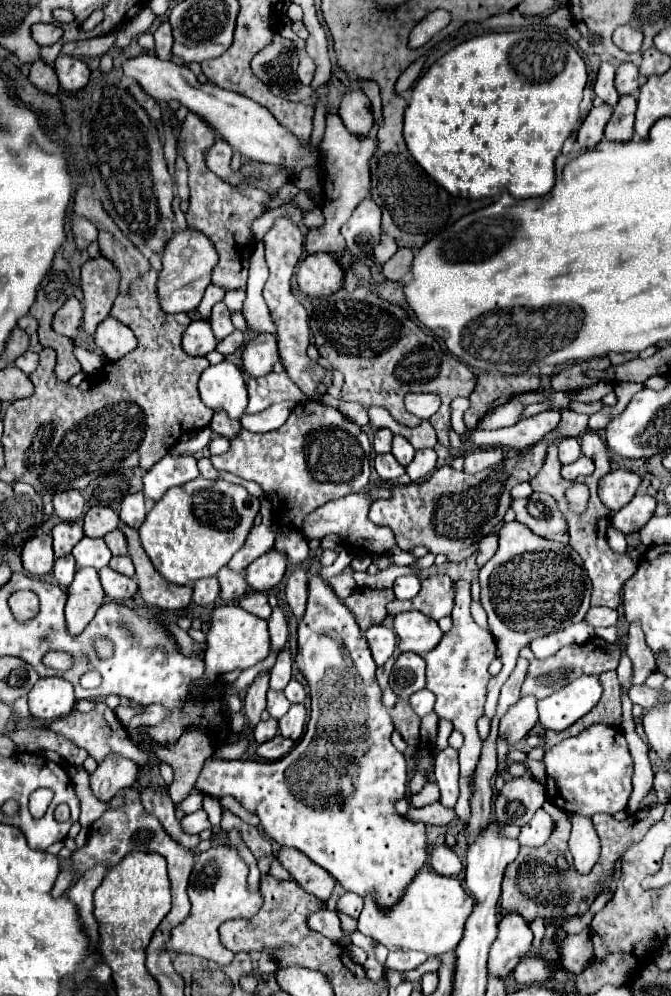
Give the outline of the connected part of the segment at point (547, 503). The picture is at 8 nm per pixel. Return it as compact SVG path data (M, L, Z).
M533 493L527 499L513 499L513 511L517 521L527 525L535 535L541 535L551 541L567 543L567 523L557 509L557 503L551 495Z

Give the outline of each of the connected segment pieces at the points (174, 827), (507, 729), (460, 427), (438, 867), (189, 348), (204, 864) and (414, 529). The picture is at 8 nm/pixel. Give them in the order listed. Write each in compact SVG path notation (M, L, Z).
M149 785L149 787L145 787L145 789L141 791L141 799L143 799L143 807L145 807L149 813L157 815L157 819L161 821L161 825L165 827L165 831L167 831L177 843L181 843L181 845L187 847L187 849L197 847L197 843L201 841L199 835L189 835L189 833L185 833L185 831L181 829L181 821L179 821L177 815L175 815L175 805L173 805L169 793L161 791L161 785Z
M521 697L515 707L509 707L509 713L501 717L499 735L503 735L509 745L515 745L533 729L537 717L537 699Z
M458 397L451 403L451 427L453 427L459 435L465 435L465 433L467 433L467 427L465 427L463 415L468 408L468 398Z
M435 847L429 855L429 865L439 875L459 875L461 873L461 861L449 847Z
M203 319L191 321L191 325L183 333L183 349L189 355L207 355L209 351L215 351L217 339L211 331L211 323Z
M211 847L209 851L199 853L187 887L191 913L183 923L173 927L173 935L169 937L169 943L165 943L165 951L173 955L197 955L219 965L229 965L233 961L233 953L223 947L217 927L229 919L253 917L261 907L261 895L247 891L247 875L249 867L231 847Z
M547 435L525 453L509 457L497 467L489 467L477 475L443 465L441 469L435 469L421 485L393 485L389 499L379 499L371 505L369 519L377 525L391 527L401 549L423 545L435 555L443 553L451 563L461 563L477 551L479 539L501 523L505 511L509 509L513 485L529 481L537 475L541 463L545 461L547 447L553 443L553 435Z

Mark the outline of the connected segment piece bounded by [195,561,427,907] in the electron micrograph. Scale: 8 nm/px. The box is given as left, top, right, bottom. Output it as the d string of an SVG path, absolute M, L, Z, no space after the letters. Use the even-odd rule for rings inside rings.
M313 563L309 565L307 569L307 575L309 575L309 599L307 599L307 611L303 615L303 619L299 621L299 631L297 631L297 641L299 641L299 649L297 649L297 657L295 657L295 665L299 667L299 671L303 673L303 677L307 679L309 683L309 693L311 693L311 715L309 715L309 723L307 723L307 729L305 729L305 735L299 739L299 743L295 745L295 749L285 755L285 759L281 761L253 761L253 759L243 759L243 761L223 761L223 759L217 759L215 755L211 755L203 769L201 769L201 775L195 783L195 789L203 795L211 795L211 797L235 797L247 811L255 813L259 819L261 819L261 827L263 831L275 839L281 847L295 847L299 851L303 851L313 863L317 863L319 867L327 869L341 885L345 891L353 891L357 895L365 895L365 891L373 891L377 895L377 903L381 903L381 907L391 907L393 903L397 903L397 899L401 897L401 893L405 891L405 887L411 883L411 879L415 877L415 873L425 865L425 857L427 857L427 841L425 841L425 827L423 823L411 823L407 821L405 817L401 817L397 811L395 811L395 801L405 797L405 791L407 791L407 767L405 767L405 757L393 747L391 742L391 734L393 733L394 726L391 725L391 715L389 711L385 709L383 701L381 701L381 689L377 685L377 679L375 679L375 661L371 657L371 651L369 651L369 645L367 645L367 639L363 637L357 621L355 621L355 615L349 611L349 607L343 605L343 601L337 597L337 593L329 587L329 583L319 575L317 569L313 569ZM329 751L345 751L345 759L341 759L341 769L339 769L339 775L337 775L337 763L333 759L333 755ZM309 759L325 759L325 771L313 771L313 765L307 765L305 761Z

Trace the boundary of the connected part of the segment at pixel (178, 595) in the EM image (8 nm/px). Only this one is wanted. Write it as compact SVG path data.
M119 523L119 527L123 529L129 543L129 557L133 559L135 569L137 569L135 577L139 581L139 591L143 595L143 601L147 605L155 605L159 609L169 609L169 611L185 609L191 603L193 589L189 585L175 585L163 579L153 567L153 563L149 561L147 553L143 551L137 529L131 529L123 523Z

